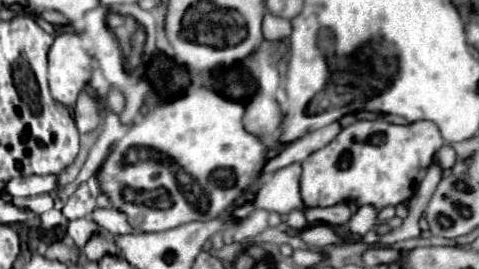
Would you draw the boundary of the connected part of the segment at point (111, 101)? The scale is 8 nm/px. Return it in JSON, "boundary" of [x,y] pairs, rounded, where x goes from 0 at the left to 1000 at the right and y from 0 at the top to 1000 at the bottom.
{"boundary":[[[240,323],[228,331],[228,346],[223,346],[223,398],[228,398],[228,413],[236,413],[236,420],[253,420],[253,413],[257,413],[257,398],[261,398],[261,361],[257,361],[257,346],[253,346],[248,331],[240,331]]]}

